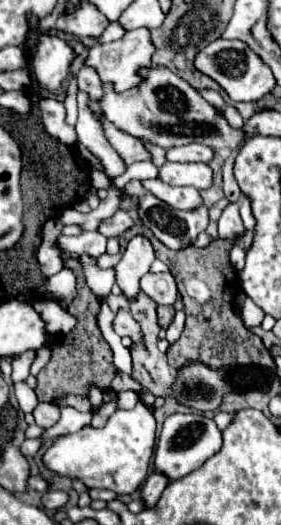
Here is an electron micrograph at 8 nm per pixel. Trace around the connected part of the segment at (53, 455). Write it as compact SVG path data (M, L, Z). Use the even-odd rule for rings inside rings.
M143 405L133 409L117 409L101 429L85 425L77 433L55 437L53 445L43 453L43 465L61 477L83 481L89 489L111 489L117 495L135 493L145 477L155 447L155 417Z

